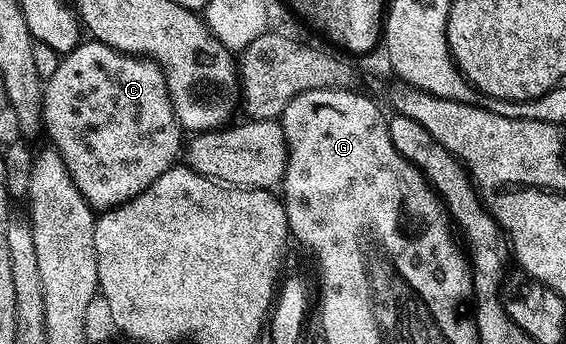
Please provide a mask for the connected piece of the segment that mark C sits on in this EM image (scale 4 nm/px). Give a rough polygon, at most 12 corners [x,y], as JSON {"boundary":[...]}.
{"boundary":[[83,40],[42,127],[91,209],[175,168],[184,130],[154,61]]}

